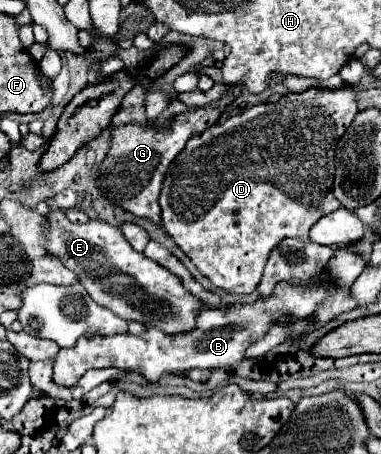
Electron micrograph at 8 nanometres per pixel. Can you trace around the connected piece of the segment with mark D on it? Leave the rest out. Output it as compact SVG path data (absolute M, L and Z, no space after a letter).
M313 87L301 93L287 93L277 103L249 107L241 115L229 117L225 123L213 125L205 133L189 139L179 157L169 165L159 197L163 227L215 287L253 293L277 241L285 237L307 241L311 225L341 207L333 195L333 149L359 113L359 93L357 87Z

